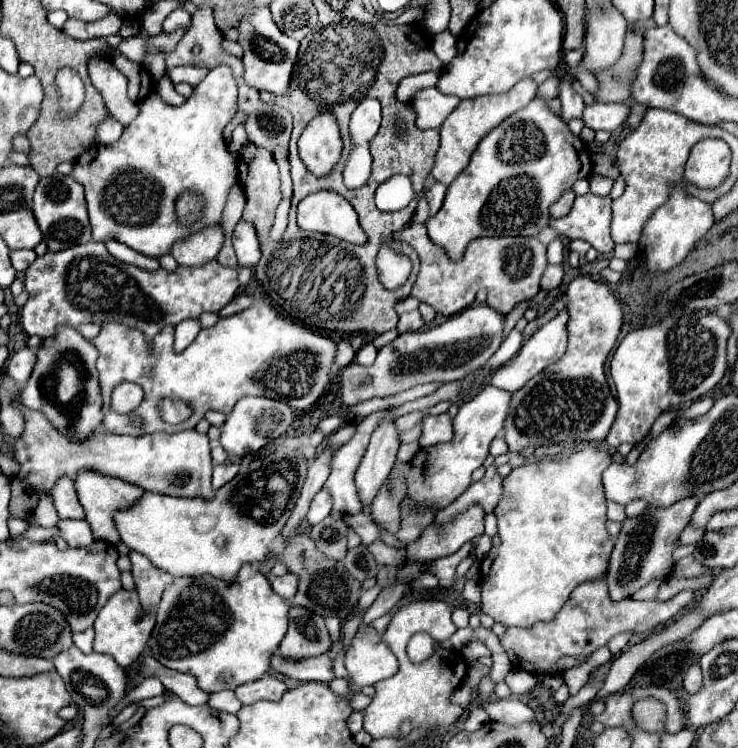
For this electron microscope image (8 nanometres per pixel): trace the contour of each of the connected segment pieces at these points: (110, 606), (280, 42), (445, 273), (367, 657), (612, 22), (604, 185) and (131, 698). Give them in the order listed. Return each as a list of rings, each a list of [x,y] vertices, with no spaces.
[[[136,589],[116,591],[116,595],[112,595],[106,601],[106,605],[102,607],[102,611],[98,613],[98,617],[94,621],[94,631],[96,631],[94,651],[112,655],[120,667],[128,667],[130,663],[134,663],[140,657],[146,641],[150,639],[150,633],[154,629],[154,619],[156,617],[148,617],[148,613],[144,613],[144,609],[140,609]]]
[[[266,5],[256,7],[254,13],[248,13],[248,17],[240,17],[240,25],[236,25],[234,29],[238,31],[238,43],[244,49],[242,59],[244,59],[244,81],[246,81],[246,85],[250,85],[258,91],[270,91],[276,95],[286,93],[300,43],[292,37],[282,35],[282,31],[272,21],[270,9]]]
[[[410,223],[400,233],[396,233],[394,239],[408,243],[420,257],[420,273],[418,273],[418,279],[414,283],[412,297],[432,305],[436,309],[436,313],[446,315],[446,317],[450,317],[454,313],[460,313],[462,309],[470,307],[474,303],[474,297],[476,297],[478,289],[486,289],[488,305],[492,309],[496,309],[500,313],[510,313],[516,303],[532,299],[534,295],[538,295],[540,277],[542,277],[542,273],[544,273],[544,269],[548,265],[548,261],[546,261],[546,245],[542,245],[538,241],[538,237],[512,237],[512,239],[510,237],[480,237],[480,239],[474,239],[474,241],[468,243],[468,247],[466,247],[460,261],[452,261],[442,247],[434,245],[426,235],[424,225]]]
[[[362,625],[346,653],[346,669],[350,673],[350,691],[356,695],[362,687],[392,677],[398,671],[398,661],[380,641],[380,635],[368,625]]]
[[[592,9],[586,13],[586,35],[584,35],[584,59],[582,65],[590,73],[610,67],[622,53],[622,41],[626,33],[626,19],[620,11]]]
[[[593,174],[589,180],[590,191],[598,196],[608,196],[614,181],[601,175]]]
[[[150,677],[150,679],[144,679],[136,689],[132,689],[132,691],[124,697],[124,701],[122,701],[120,705],[126,707],[128,703],[138,703],[138,701],[142,701],[142,699],[152,699],[152,697],[158,697],[158,695],[164,695],[164,689],[162,689],[162,685],[160,685],[158,679]]]

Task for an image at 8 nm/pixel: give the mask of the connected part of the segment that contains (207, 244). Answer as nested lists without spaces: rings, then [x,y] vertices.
[[[212,225],[212,227],[204,227],[198,233],[192,233],[192,237],[186,237],[184,241],[176,241],[170,253],[178,261],[178,265],[198,267],[216,259],[222,241],[224,241],[224,233],[220,225]]]

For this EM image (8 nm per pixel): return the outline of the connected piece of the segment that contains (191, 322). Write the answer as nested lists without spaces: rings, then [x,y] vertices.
[[[186,319],[180,325],[176,325],[176,345],[174,345],[176,351],[186,349],[194,341],[196,333],[200,331],[200,325],[196,325],[196,323],[198,323],[196,319]]]

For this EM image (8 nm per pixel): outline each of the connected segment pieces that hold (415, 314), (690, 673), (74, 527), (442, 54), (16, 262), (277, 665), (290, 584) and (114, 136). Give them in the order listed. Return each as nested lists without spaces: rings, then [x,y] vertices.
[[[410,311],[410,313],[400,315],[396,329],[400,329],[400,333],[406,333],[406,331],[418,331],[422,327],[424,327],[424,319],[422,319],[420,311]]]
[[[690,665],[688,671],[684,673],[684,689],[688,693],[696,693],[696,691],[700,691],[700,685],[702,685],[700,667],[698,665]]]
[[[82,519],[82,521],[58,521],[56,523],[58,527],[58,537],[62,537],[68,547],[84,547],[84,545],[90,545],[94,541],[92,537],[92,531],[90,531],[90,525]]]
[[[450,29],[438,33],[432,37],[432,49],[440,57],[442,67],[448,67],[448,63],[456,57],[457,54],[457,37],[450,33]]]
[[[20,249],[20,251],[10,251],[10,261],[12,261],[12,267],[16,271],[26,271],[28,265],[36,259],[36,253],[34,251],[28,251],[28,249]]]
[[[278,653],[272,655],[272,669],[282,673],[284,677],[292,677],[298,681],[322,681],[330,683],[334,679],[330,657],[324,653],[320,657],[304,657],[304,661],[284,661]]]
[[[286,573],[282,577],[276,577],[272,581],[272,589],[276,591],[276,595],[284,597],[286,601],[290,601],[296,595],[296,589],[298,589],[298,577],[292,575],[292,573]]]
[[[108,115],[108,117],[100,123],[100,127],[96,127],[96,139],[98,139],[98,143],[102,143],[102,145],[116,143],[116,141],[120,139],[120,135],[122,135],[122,129],[124,129],[124,125],[120,125],[112,115]]]

